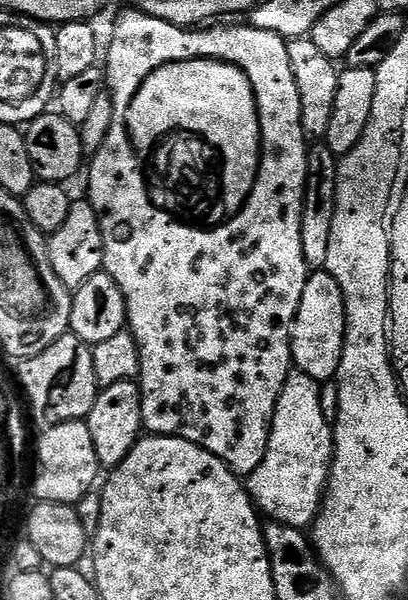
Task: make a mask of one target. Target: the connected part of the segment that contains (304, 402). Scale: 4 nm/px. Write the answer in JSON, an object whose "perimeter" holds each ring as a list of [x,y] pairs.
{"perimeter":[[[290,371],[273,411],[264,460],[246,481],[250,498],[263,516],[299,530],[309,528],[321,511],[334,459],[334,429],[326,417],[321,391],[321,384],[308,374]]]}

